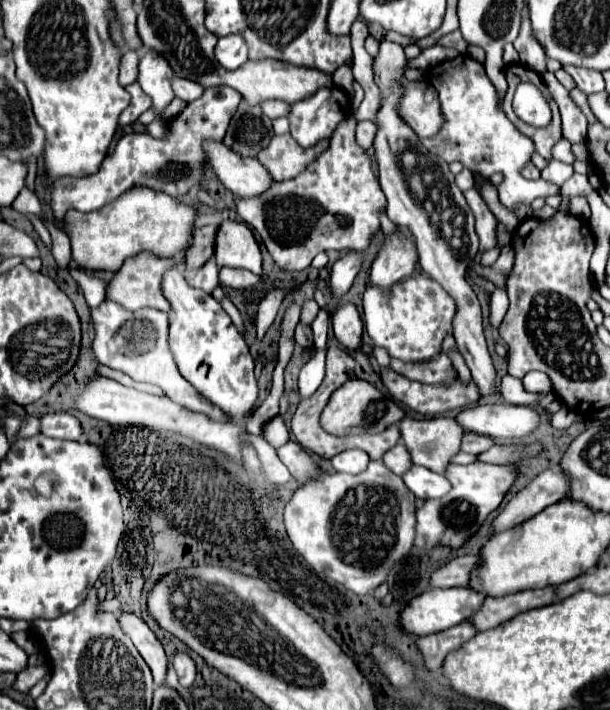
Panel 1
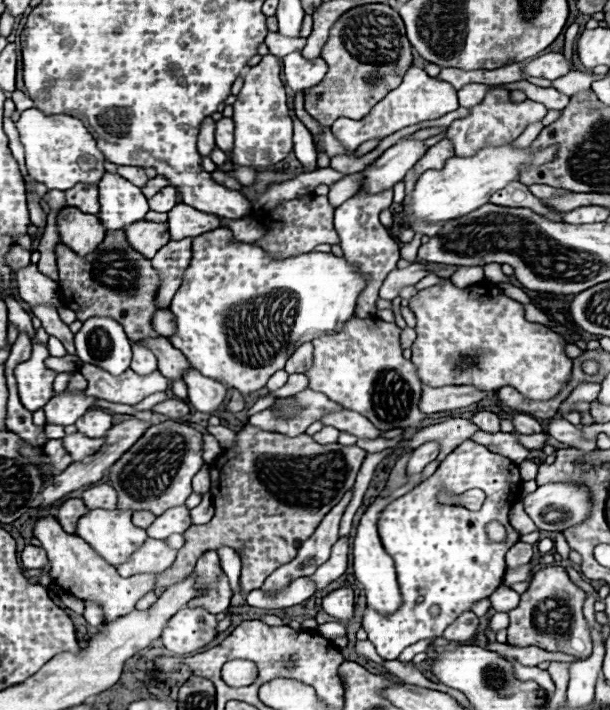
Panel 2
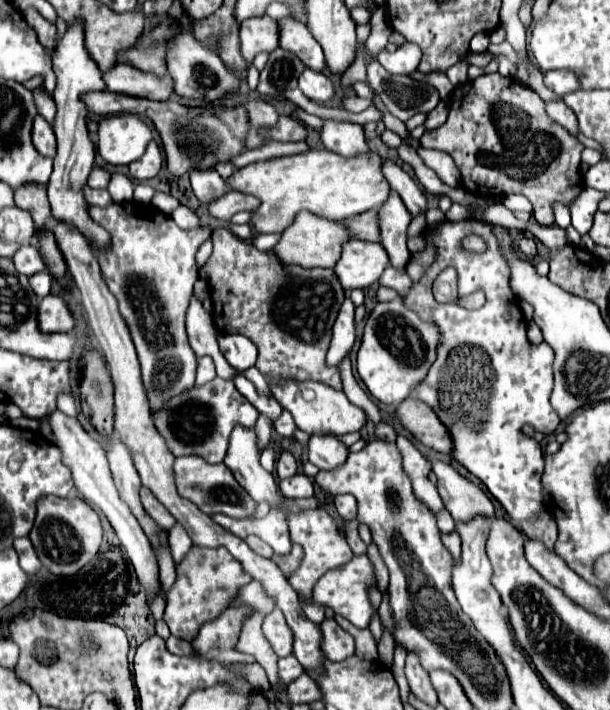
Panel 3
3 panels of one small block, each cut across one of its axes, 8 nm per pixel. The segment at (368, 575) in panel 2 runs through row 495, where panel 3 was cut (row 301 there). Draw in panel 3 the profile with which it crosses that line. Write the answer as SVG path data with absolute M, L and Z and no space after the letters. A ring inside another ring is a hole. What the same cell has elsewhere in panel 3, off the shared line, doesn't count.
M402 298L392 302L378 302L366 320L356 368L362 382L376 400L398 406L410 398L414 388L428 376L430 366L436 362L440 344L440 328L430 320L422 320L404 304Z

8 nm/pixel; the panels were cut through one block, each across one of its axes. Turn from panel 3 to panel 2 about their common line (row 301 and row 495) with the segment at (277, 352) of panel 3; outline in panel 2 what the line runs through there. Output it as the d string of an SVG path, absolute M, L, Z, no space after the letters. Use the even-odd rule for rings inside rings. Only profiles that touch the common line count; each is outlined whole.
M246 424L236 434L234 446L210 464L214 518L208 524L190 526L184 532L184 546L178 550L174 564L158 574L158 586L168 588L184 580L194 570L198 556L206 550L218 550L224 544L240 550L242 558L242 592L232 596L232 606L246 604L246 594L258 590L270 572L288 564L302 542L314 534L322 516L354 486L364 458L366 450L358 446L322 446L314 444L308 434L290 438Z

